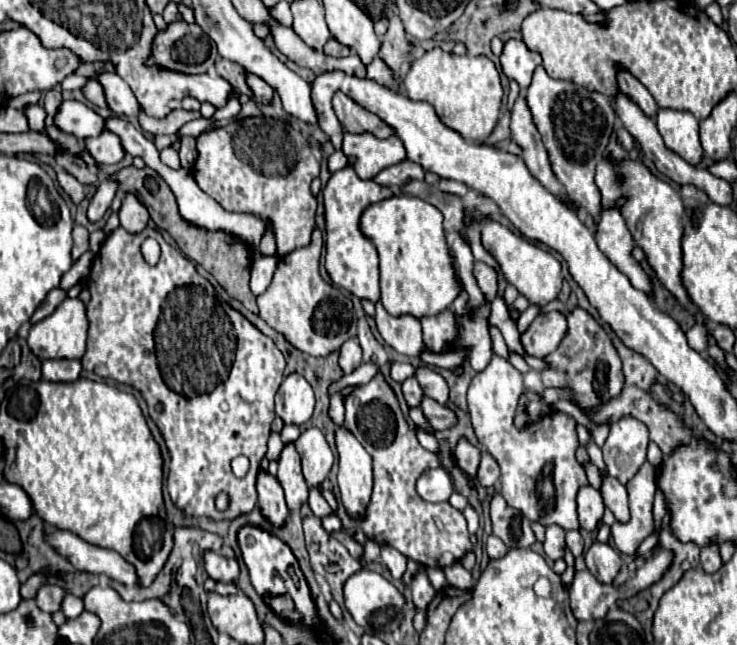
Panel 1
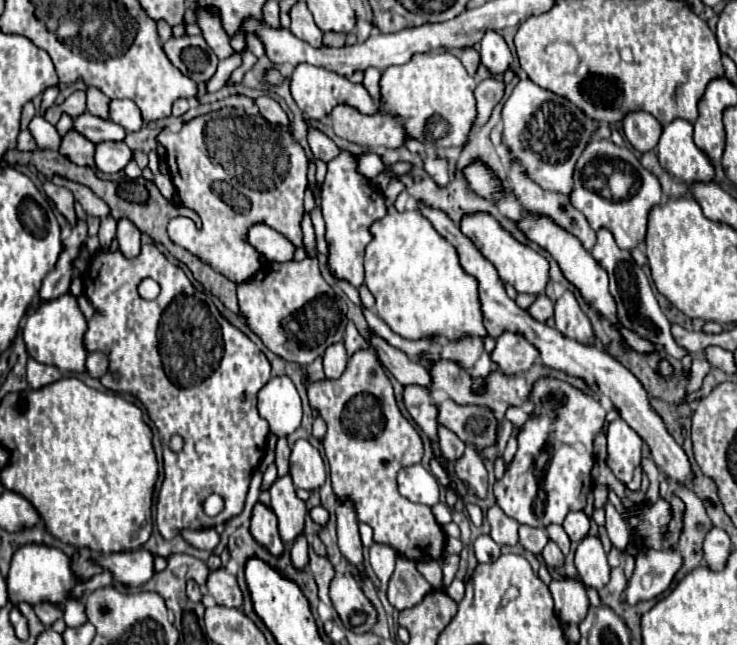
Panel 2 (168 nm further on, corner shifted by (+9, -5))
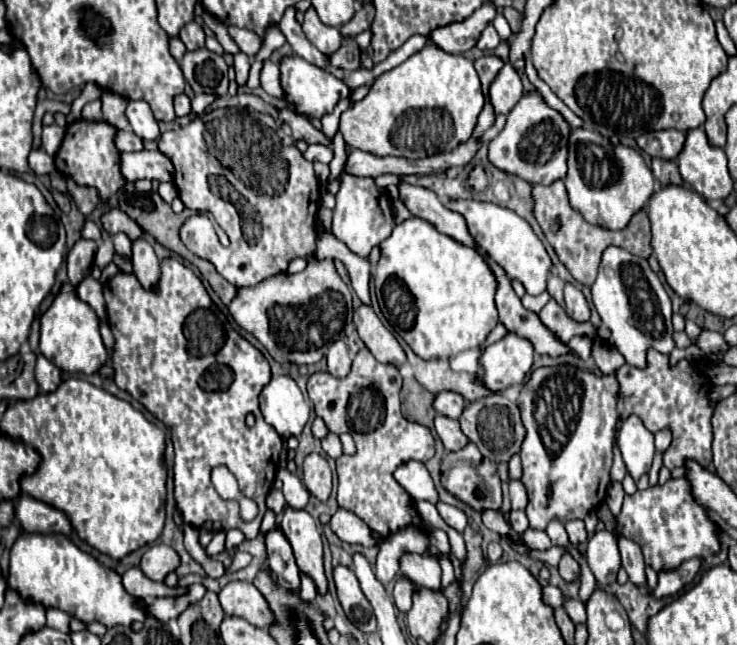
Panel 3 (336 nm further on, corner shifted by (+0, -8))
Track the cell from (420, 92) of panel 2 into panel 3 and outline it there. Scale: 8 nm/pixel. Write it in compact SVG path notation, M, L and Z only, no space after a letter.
M427 45L375 79L367 97L341 113L339 131L345 143L353 149L379 157L395 155L423 159L437 153L451 153L457 145L467 143L475 131L483 105L485 97L473 61L463 55L443 53L441 49L435 49L435 45Z

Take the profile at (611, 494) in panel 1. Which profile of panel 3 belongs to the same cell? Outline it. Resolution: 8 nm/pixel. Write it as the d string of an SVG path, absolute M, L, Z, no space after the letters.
M617 535L617 547L621 553L621 565L627 571L629 581L633 581L635 585L645 585L645 561L639 545L623 535Z

